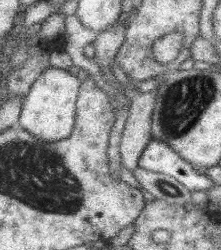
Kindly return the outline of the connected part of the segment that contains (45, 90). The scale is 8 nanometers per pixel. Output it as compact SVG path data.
M47 67L31 84L28 94L22 101L18 124L37 139L52 142L65 139L73 131L76 122L76 103L81 81L63 68Z

